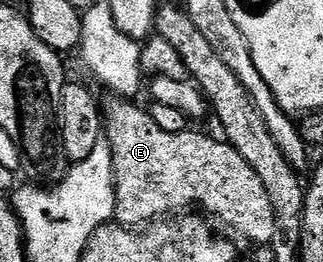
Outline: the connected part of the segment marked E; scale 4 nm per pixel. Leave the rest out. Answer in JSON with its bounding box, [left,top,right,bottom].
[104,97,276,244]

